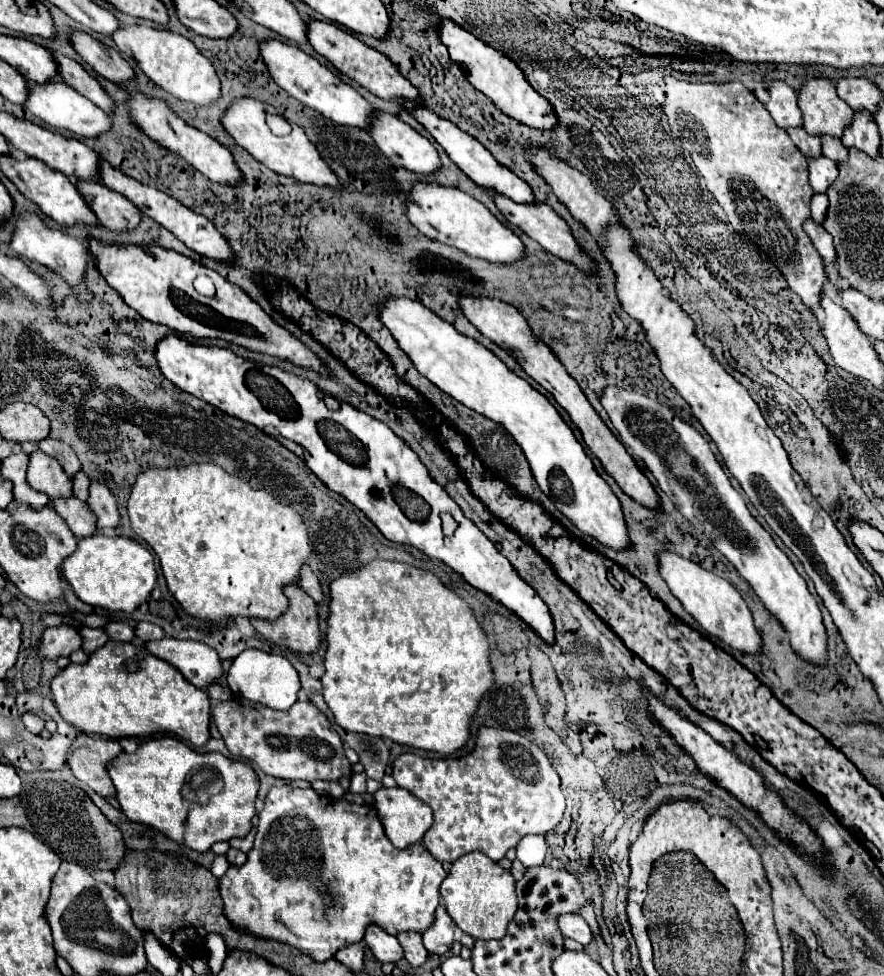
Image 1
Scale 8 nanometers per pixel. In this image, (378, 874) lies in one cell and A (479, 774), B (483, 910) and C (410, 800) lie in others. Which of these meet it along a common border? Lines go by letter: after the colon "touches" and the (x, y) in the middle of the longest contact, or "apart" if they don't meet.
A: touches (430, 853)
B: touches (440, 887)
C: touches (386, 834)

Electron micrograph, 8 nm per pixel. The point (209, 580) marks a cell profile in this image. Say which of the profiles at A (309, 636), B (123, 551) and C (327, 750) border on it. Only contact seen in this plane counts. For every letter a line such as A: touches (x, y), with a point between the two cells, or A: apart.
A: touches (284, 611)
B: touches (147, 546)
C: apart

